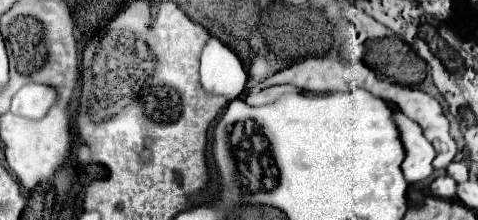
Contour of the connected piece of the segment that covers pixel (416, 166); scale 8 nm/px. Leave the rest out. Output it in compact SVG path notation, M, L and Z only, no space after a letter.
M395 111L395 121L401 131L401 141L407 151L407 157L403 161L403 173L409 185L425 181L431 177L433 159L435 159L435 147L425 139L421 127L413 123L409 117L405 117L401 111Z

